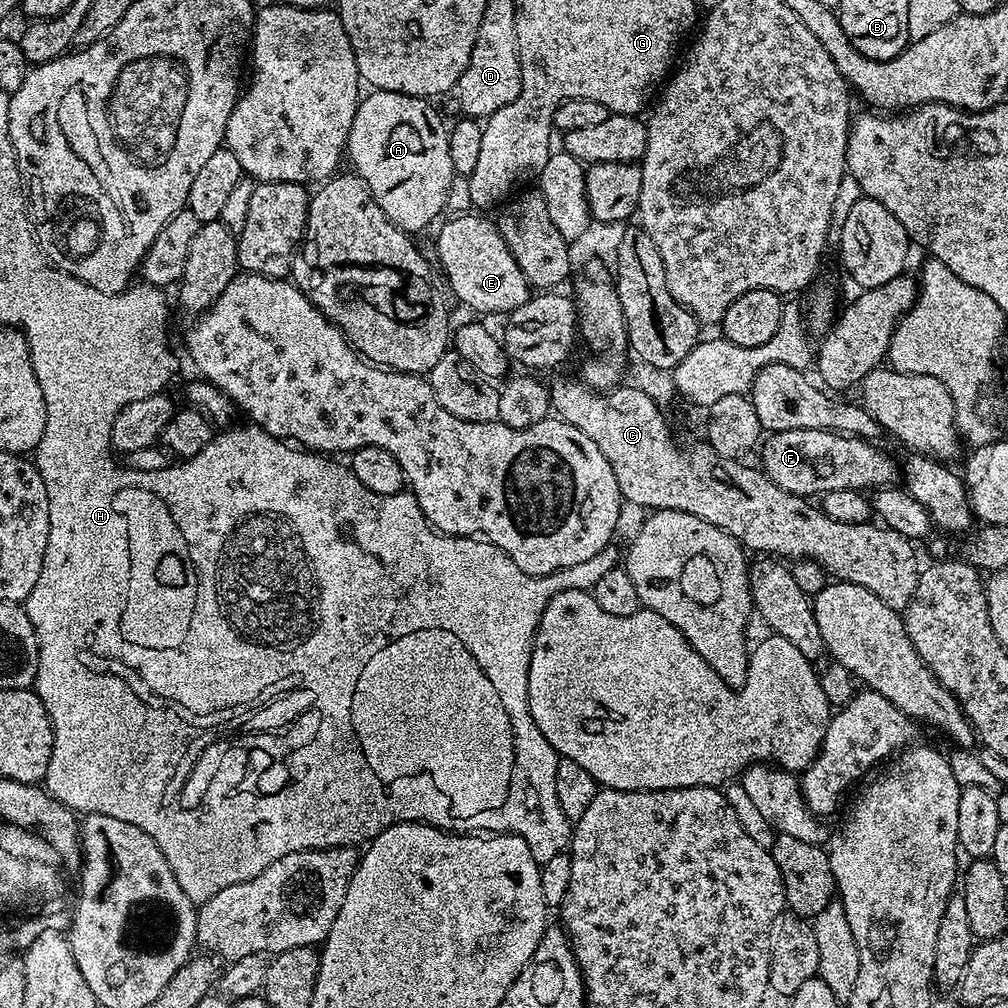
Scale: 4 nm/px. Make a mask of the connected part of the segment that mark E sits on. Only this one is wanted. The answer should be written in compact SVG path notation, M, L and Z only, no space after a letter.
M484 214L453 215L451 218L448 218L452 220L446 221L444 225L442 225L443 223L439 225L439 228L441 227L440 233L438 233L436 236L436 254L440 258L440 264L441 264L441 265L439 264L439 267L442 269L442 276L443 279L446 281L446 284L447 284L446 279L448 279L448 284L450 287L452 287L453 294L456 295L457 298L460 299L461 302L464 303L466 307L473 308L473 310L476 312L501 312L501 314L507 314L509 312L513 312L514 309L517 308L518 306L522 306L523 304L525 304L527 300L531 300L534 295L534 292L533 289L530 287L527 278L524 277L522 270L518 266L518 262L514 260L514 254L512 254L508 249L508 247L506 246L506 242L502 238L502 234L500 233L499 227L497 227L497 225L493 223L493 221L491 224L491 222L488 221L487 218L484 216L487 215Z

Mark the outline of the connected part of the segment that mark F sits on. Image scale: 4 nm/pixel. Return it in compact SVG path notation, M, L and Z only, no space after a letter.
M786 430L771 433L767 439L762 444L762 470L775 484L782 486L782 490L795 496L816 498L830 490L887 488L902 476L901 465L896 465L890 453L883 452L879 443L860 436L830 430Z

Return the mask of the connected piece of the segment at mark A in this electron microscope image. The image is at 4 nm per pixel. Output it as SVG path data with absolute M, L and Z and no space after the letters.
M372 90L356 105L354 122L350 126L347 159L352 159L355 175L361 176L372 191L373 198L382 206L386 218L399 228L413 230L437 223L436 215L447 209L447 196L454 175L448 145L449 125L435 103L422 96L411 96L401 92Z

